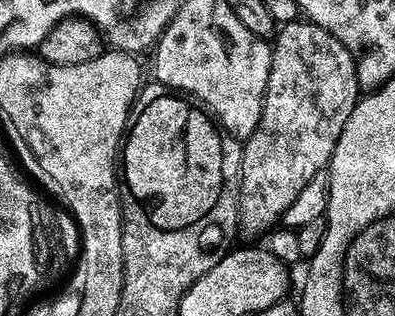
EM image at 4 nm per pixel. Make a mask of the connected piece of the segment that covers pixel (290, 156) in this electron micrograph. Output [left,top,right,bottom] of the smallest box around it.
[235,21,359,236]

